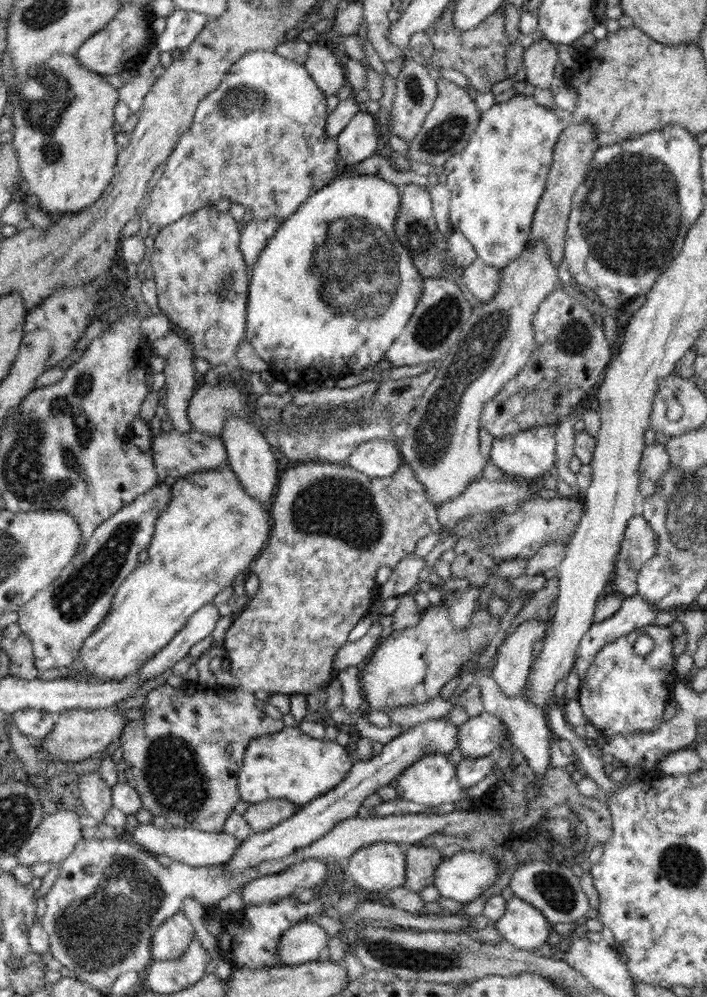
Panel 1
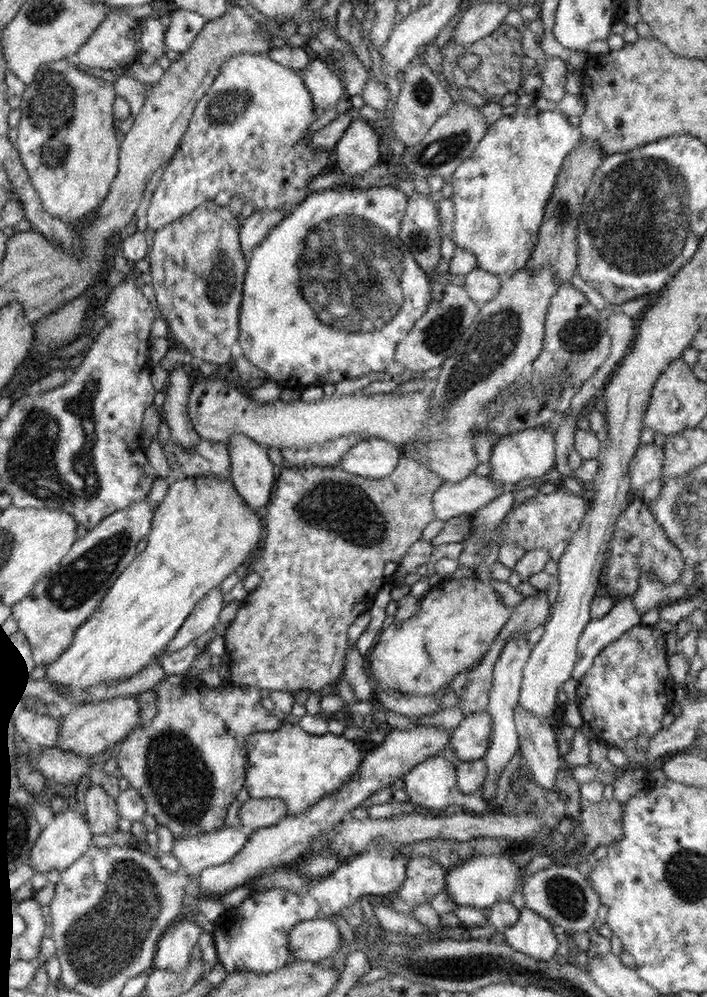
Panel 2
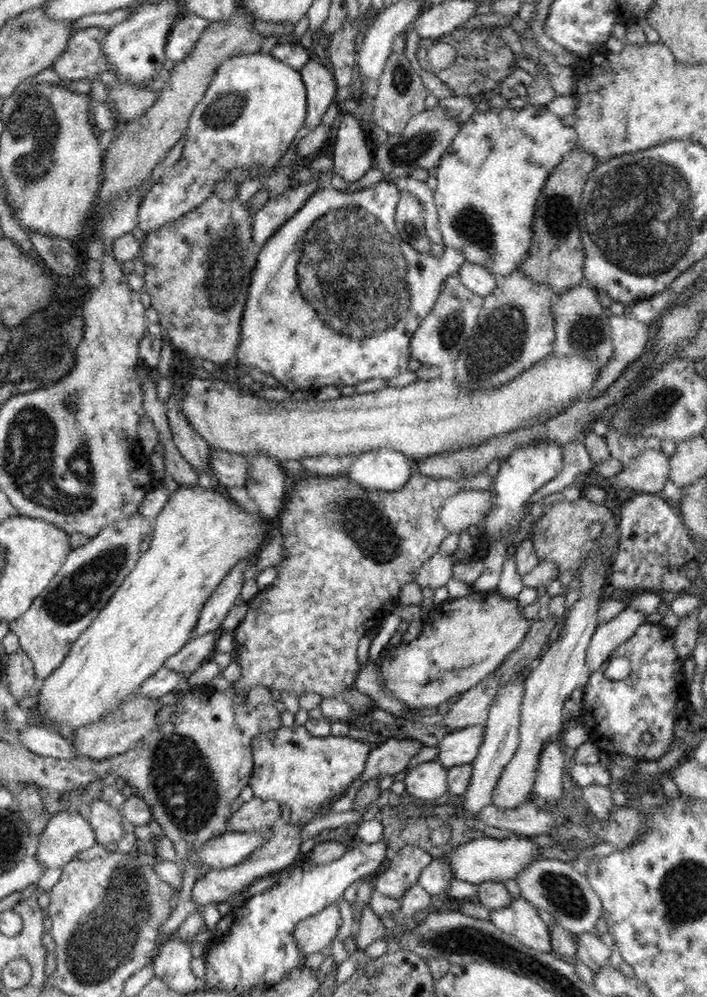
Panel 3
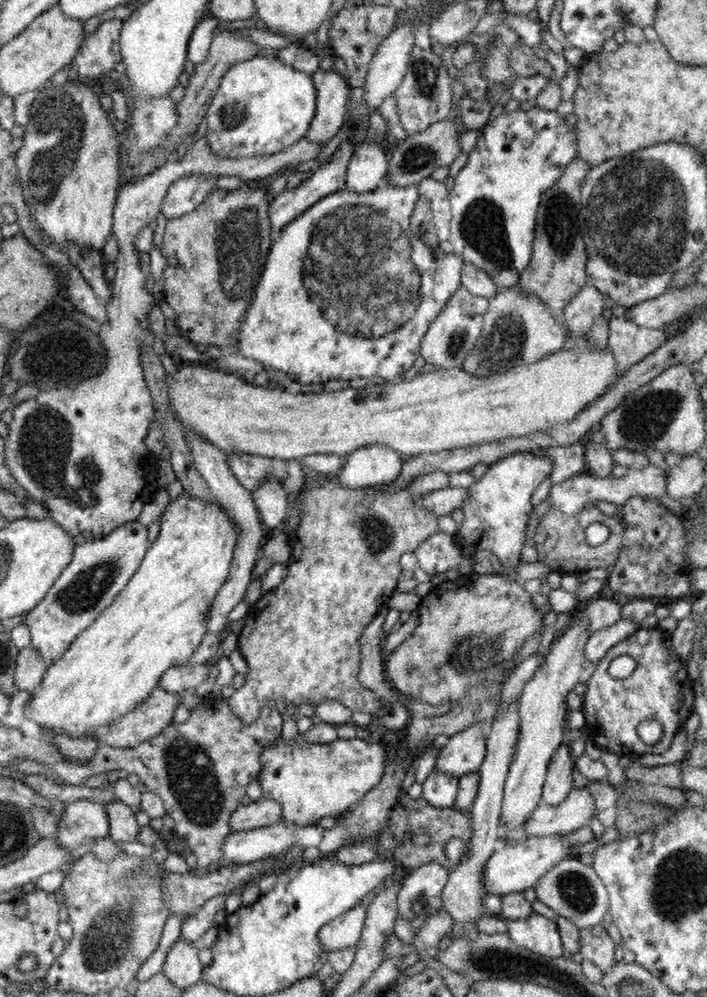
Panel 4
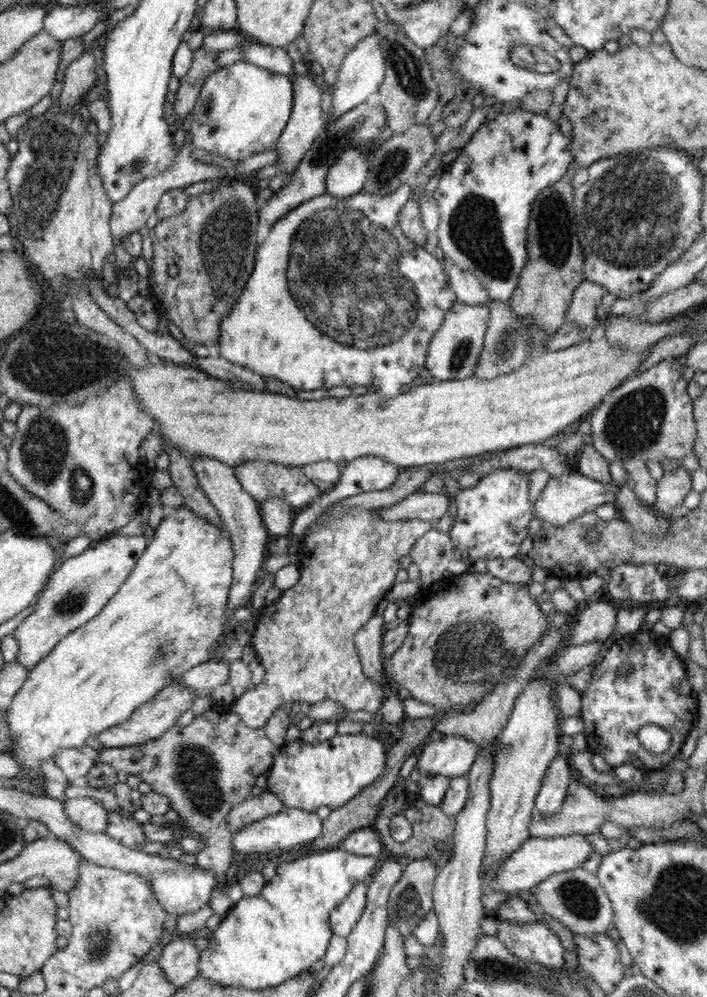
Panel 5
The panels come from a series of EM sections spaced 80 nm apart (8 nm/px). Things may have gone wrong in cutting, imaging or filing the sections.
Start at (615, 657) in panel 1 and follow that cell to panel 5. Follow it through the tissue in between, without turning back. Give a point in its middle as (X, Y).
(658, 692)

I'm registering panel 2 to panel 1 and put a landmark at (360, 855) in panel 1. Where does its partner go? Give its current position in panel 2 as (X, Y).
(361, 856)

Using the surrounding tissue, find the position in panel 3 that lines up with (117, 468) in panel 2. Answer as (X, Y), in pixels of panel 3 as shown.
(114, 472)

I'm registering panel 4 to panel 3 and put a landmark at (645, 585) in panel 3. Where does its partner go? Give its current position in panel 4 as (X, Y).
(646, 589)

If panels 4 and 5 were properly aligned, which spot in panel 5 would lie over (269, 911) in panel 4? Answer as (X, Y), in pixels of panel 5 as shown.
(272, 899)

